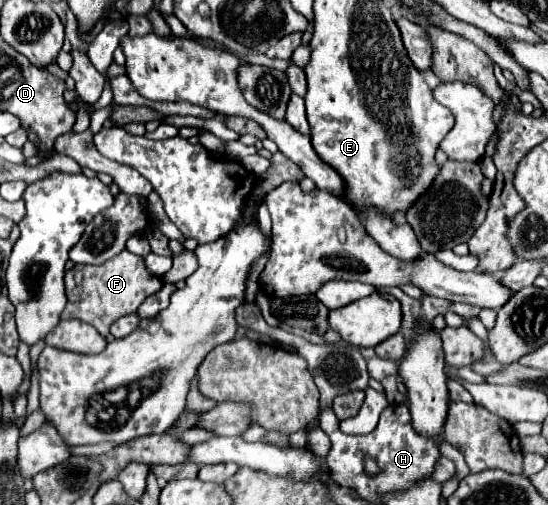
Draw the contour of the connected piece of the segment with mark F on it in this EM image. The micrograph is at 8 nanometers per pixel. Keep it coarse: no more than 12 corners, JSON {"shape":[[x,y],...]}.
{"shape":[[129,251],[65,273],[61,319],[109,325],[163,287]]}

